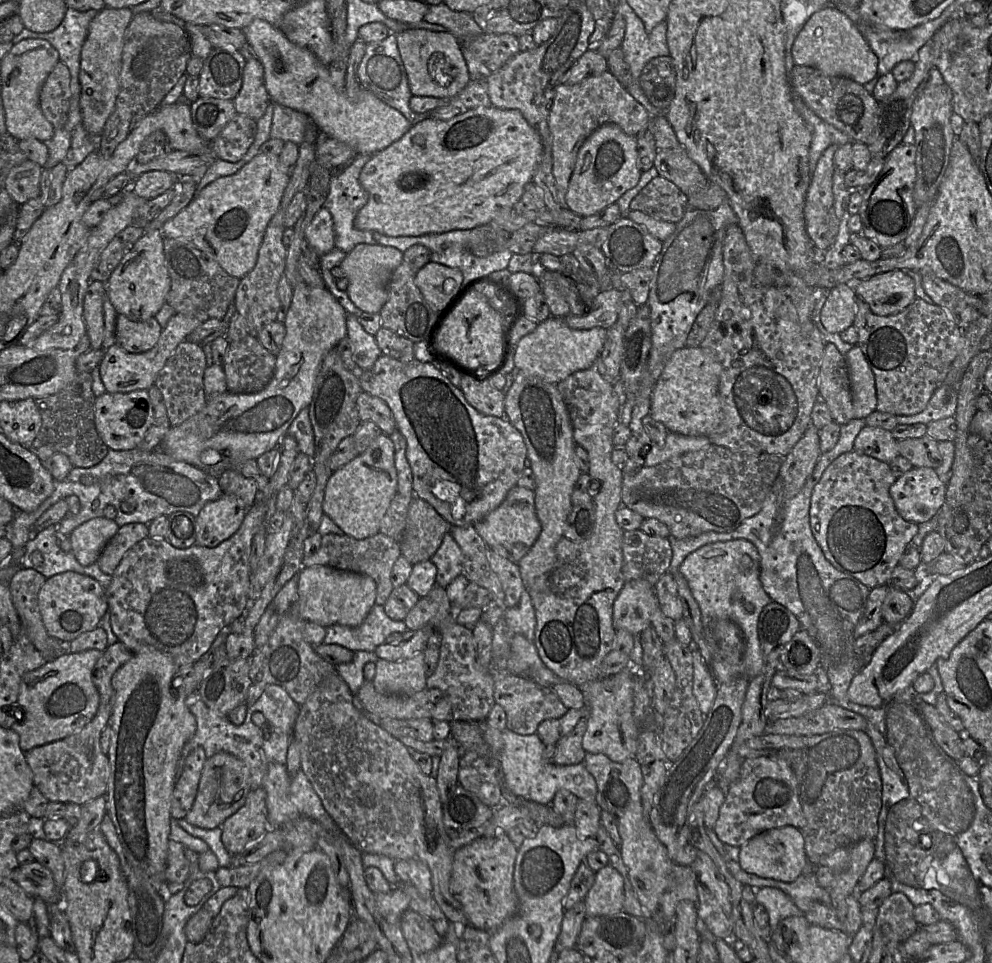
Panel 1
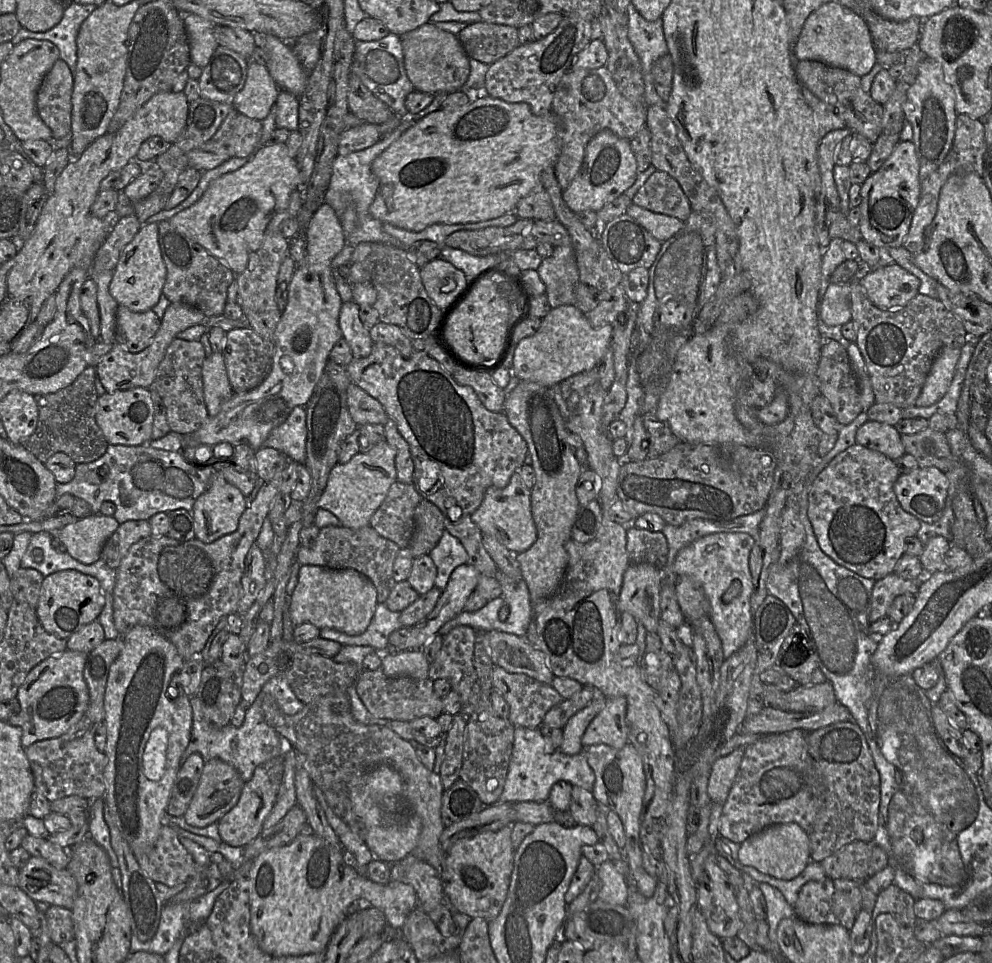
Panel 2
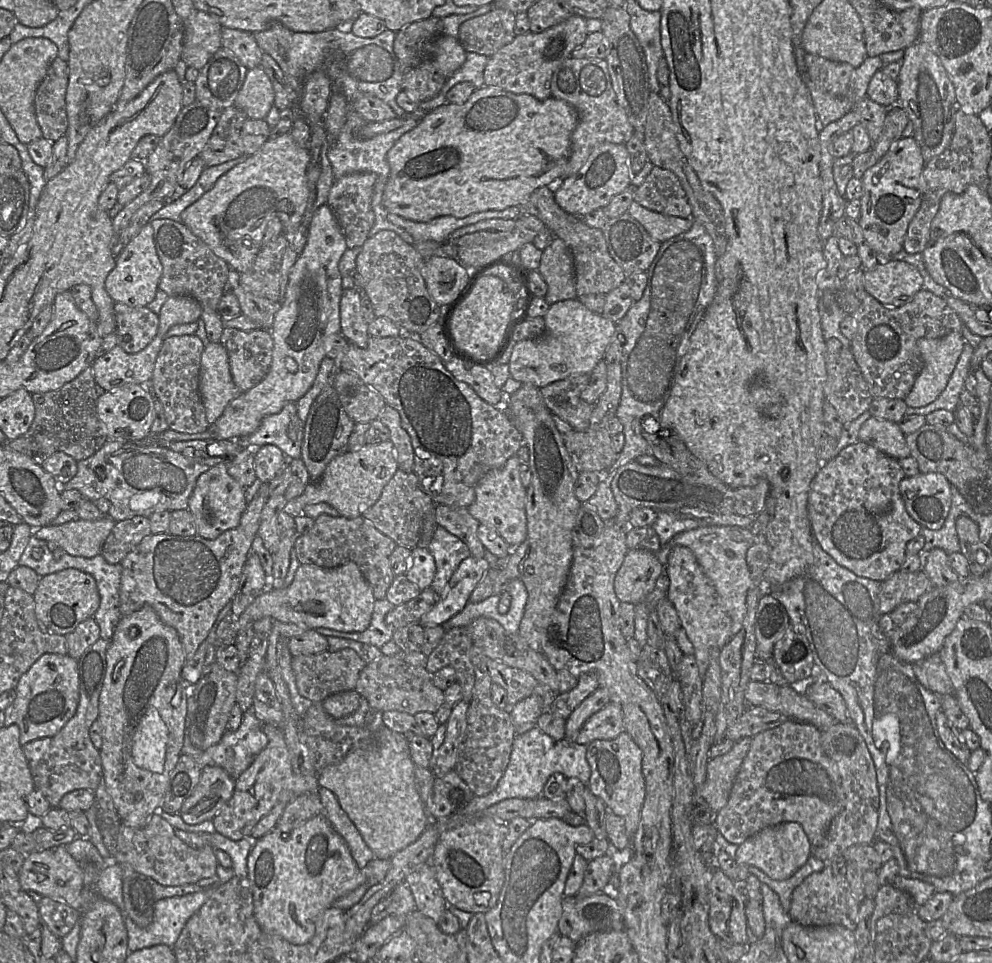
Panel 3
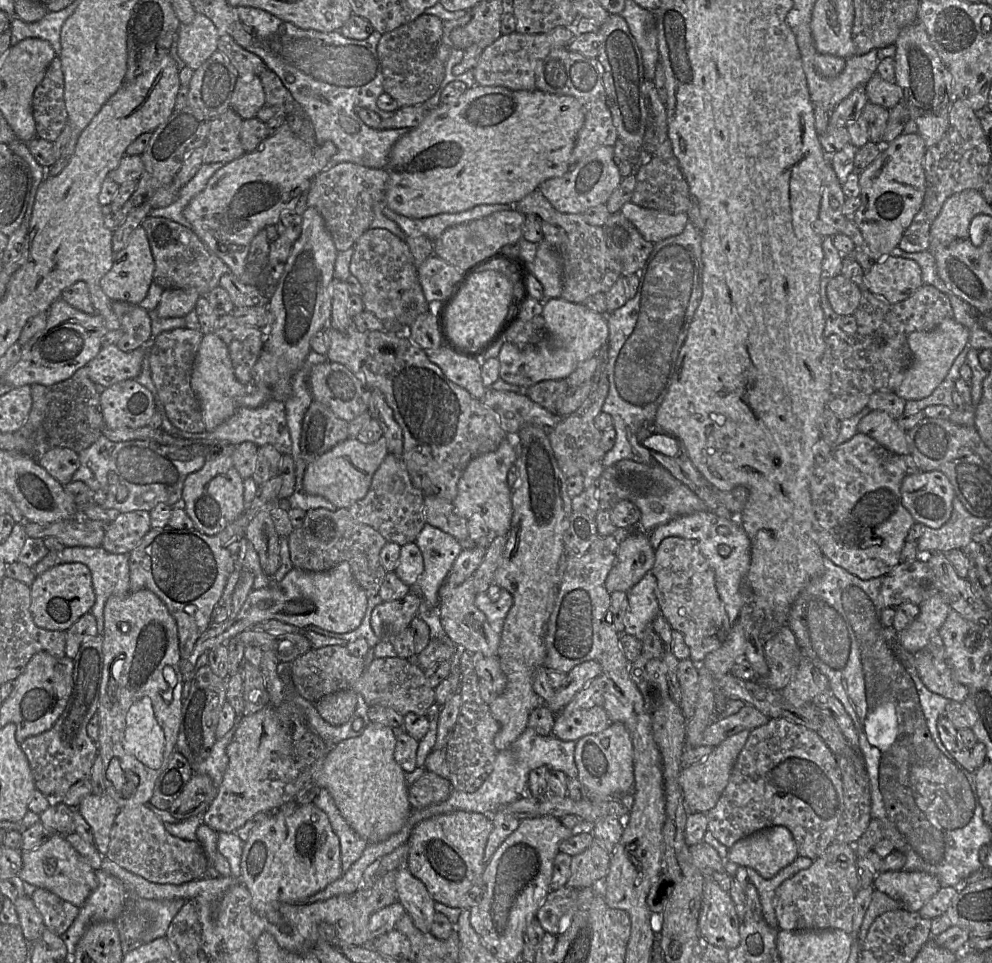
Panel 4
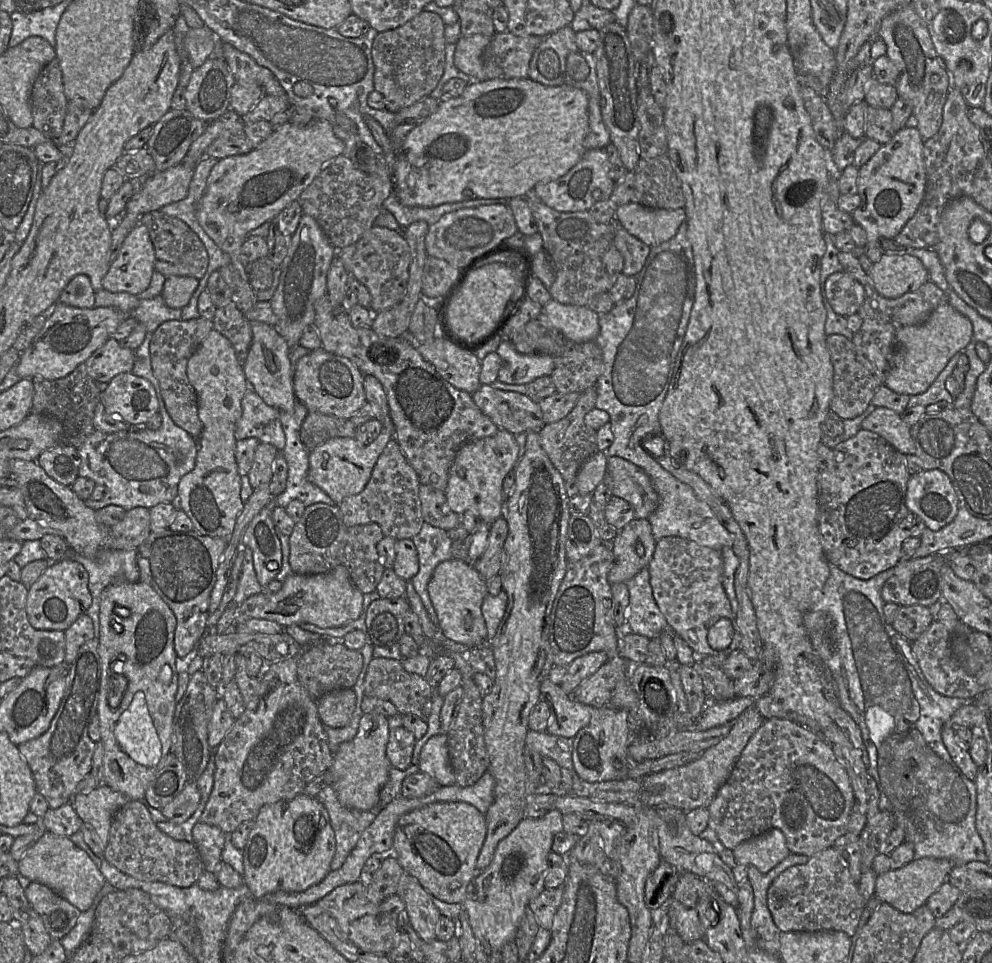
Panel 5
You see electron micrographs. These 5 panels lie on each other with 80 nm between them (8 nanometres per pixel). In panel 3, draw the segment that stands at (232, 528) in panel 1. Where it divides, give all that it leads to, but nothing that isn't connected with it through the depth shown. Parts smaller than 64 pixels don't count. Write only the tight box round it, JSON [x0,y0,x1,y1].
[188,463,248,540]

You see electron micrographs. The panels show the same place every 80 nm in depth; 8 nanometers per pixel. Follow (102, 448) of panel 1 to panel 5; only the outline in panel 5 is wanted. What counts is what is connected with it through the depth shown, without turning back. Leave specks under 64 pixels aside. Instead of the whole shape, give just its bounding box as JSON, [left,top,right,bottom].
[31,365,100,449]

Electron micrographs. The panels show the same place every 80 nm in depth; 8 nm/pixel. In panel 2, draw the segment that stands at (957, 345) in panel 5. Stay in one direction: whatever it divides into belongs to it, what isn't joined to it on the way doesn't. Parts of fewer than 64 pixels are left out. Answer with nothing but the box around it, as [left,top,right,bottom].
[916,346,960,407]

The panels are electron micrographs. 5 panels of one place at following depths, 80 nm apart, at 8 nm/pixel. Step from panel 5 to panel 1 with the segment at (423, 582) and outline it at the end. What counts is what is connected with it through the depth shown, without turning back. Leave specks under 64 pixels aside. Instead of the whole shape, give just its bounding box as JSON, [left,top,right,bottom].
[430,532,463,588]

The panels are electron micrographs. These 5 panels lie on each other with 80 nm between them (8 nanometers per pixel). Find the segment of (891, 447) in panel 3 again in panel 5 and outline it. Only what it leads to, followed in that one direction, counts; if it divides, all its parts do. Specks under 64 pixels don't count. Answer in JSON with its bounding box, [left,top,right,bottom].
[861,407,915,455]

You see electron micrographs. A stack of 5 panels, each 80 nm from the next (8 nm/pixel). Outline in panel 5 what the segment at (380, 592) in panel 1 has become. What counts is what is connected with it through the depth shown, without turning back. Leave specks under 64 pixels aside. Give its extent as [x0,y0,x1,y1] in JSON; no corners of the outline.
[289,503,385,593]

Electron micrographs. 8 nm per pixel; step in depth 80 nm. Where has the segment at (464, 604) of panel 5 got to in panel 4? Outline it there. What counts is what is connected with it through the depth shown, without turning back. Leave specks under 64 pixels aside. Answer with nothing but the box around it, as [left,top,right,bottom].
[437,576,500,657]

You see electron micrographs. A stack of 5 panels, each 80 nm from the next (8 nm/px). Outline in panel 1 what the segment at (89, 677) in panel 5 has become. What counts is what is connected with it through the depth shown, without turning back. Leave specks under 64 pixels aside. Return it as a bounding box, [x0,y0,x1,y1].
[25,640,133,805]

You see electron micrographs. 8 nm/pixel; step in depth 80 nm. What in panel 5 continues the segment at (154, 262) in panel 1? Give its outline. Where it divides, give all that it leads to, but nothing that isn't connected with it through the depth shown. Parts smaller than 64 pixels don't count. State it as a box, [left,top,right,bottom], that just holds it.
[102,224,154,295]

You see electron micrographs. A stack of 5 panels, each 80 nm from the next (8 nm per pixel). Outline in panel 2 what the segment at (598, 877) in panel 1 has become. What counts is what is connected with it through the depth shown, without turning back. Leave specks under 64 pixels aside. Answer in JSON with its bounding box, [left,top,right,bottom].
[595,861,628,906]

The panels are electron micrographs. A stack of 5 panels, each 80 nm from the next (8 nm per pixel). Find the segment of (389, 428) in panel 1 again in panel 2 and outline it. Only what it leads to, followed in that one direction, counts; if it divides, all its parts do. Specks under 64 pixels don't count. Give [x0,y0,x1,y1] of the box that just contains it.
[347,382,389,427]

